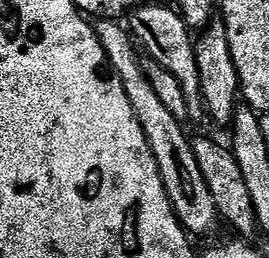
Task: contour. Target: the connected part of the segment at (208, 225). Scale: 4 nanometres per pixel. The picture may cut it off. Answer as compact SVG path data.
M116 19L97 20L94 28L112 70L118 75L118 79L122 79L126 99L130 99L130 107L134 107L134 115L150 143L150 151L158 163L158 171L162 175L162 183L166 187L166 195L177 221L184 232L193 238L214 236L222 228L220 212L218 207L214 207L214 195L210 195L210 187L206 187L206 179L202 176L202 167L198 167L189 134L184 134L185 126L174 119L174 115L170 115L170 110L162 103L162 99L158 99L150 79L144 74L144 61L138 52L137 42L131 32Z

